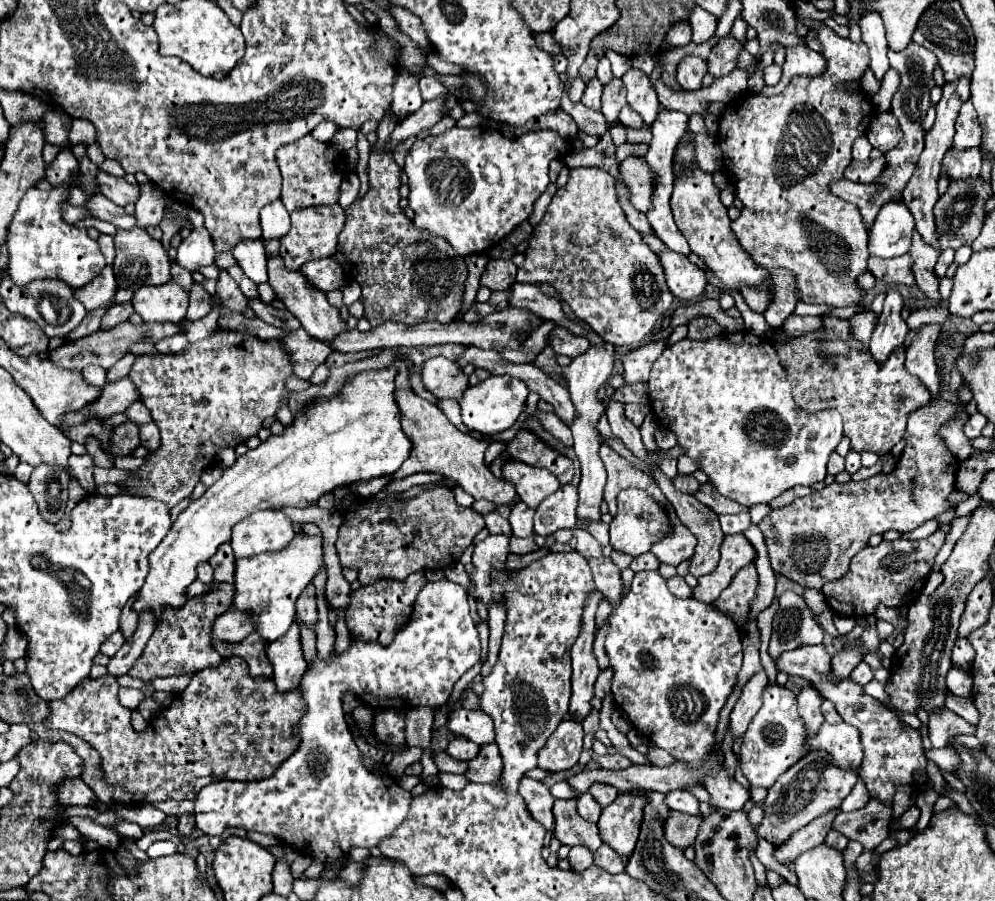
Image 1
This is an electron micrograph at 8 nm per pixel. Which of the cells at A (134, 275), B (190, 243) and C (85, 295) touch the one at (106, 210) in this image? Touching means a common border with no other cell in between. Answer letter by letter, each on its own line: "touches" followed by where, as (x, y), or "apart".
A: touches (127, 229)
B: apart
C: apart

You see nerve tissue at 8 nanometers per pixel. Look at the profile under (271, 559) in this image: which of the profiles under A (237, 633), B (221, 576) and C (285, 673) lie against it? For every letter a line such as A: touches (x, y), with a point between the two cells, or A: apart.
A: touches (248, 613)
B: touches (234, 570)
C: touches (283, 633)

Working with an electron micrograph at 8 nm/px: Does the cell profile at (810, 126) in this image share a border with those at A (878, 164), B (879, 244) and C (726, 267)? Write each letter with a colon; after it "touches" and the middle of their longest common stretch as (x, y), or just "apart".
A: touches (846, 168)
B: touches (867, 244)
C: touches (751, 258)

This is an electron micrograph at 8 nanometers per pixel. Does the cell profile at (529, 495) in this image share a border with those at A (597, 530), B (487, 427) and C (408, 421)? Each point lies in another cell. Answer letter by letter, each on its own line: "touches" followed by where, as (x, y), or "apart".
A: apart
B: apart
C: touches (513, 485)

